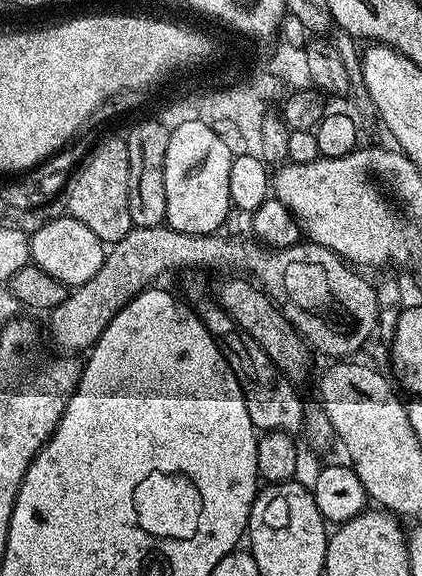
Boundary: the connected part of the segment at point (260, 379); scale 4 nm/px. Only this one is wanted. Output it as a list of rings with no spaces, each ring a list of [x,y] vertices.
[[[213,307],[209,314],[206,312],[203,320],[214,335],[233,332],[226,341],[223,341],[223,345],[227,350],[229,366],[233,368],[239,379],[239,387],[247,403],[247,415],[251,415],[254,429],[271,433],[296,434],[296,429],[306,424],[305,410],[307,408],[306,402],[301,402],[301,397],[297,394],[298,386],[285,374],[279,372],[276,363],[266,355],[263,347],[259,347],[259,343],[255,343],[255,339],[245,336],[240,331],[234,331],[233,322],[219,307]]]

